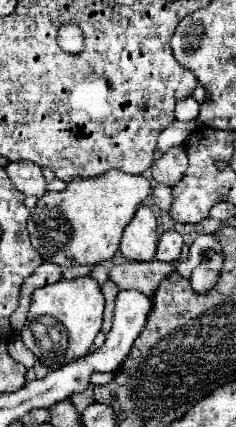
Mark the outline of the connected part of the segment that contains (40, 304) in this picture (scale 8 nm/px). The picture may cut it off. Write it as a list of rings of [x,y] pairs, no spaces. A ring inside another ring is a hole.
[[[78,277],[72,281],[58,281],[34,291],[26,325],[22,327],[24,345],[48,369],[58,369],[70,361],[88,355],[96,333],[102,329],[104,297],[100,285],[92,277]]]

